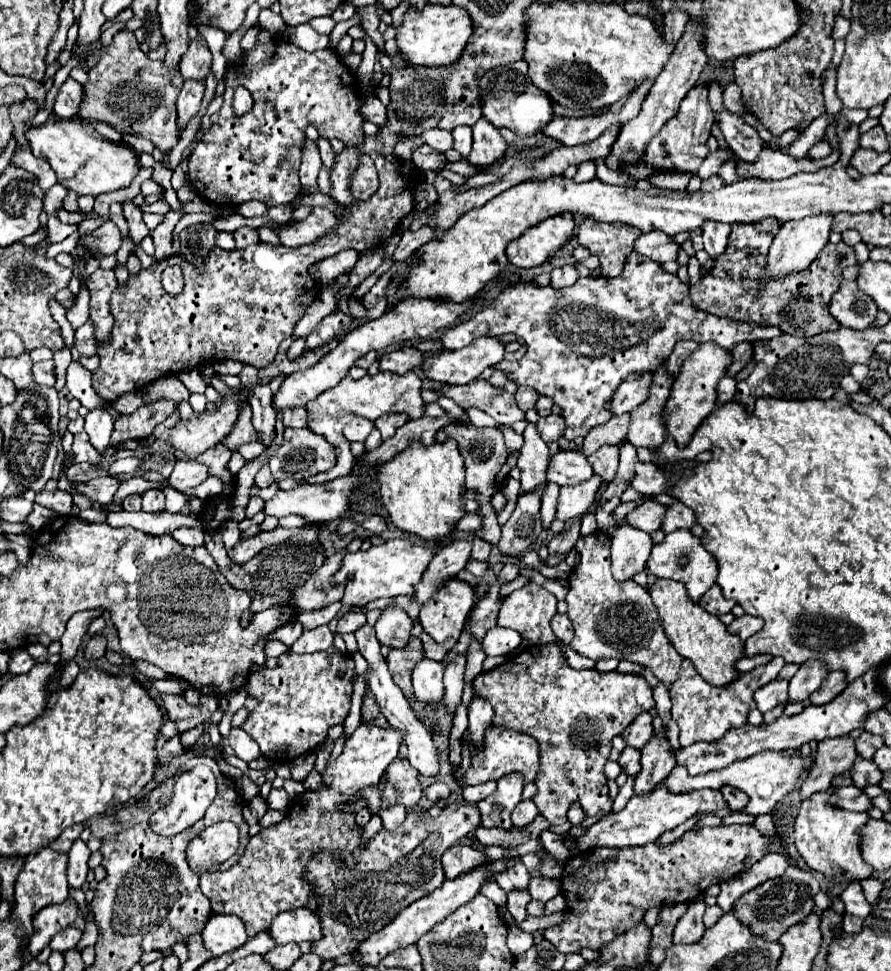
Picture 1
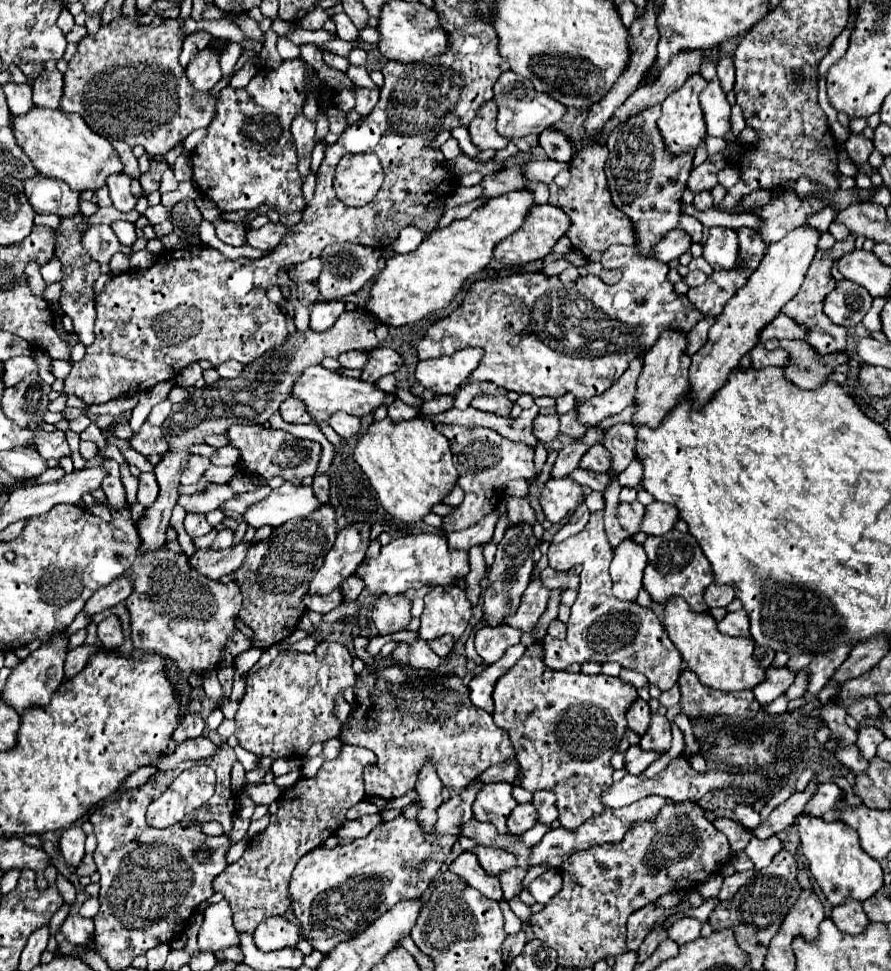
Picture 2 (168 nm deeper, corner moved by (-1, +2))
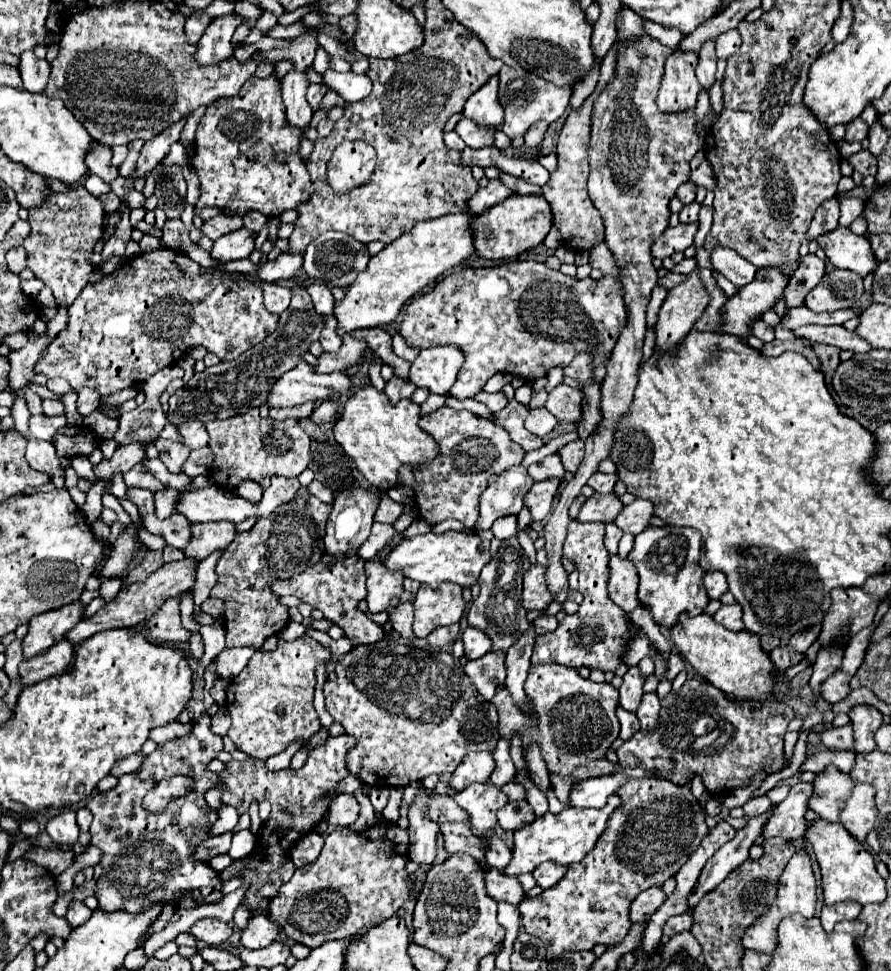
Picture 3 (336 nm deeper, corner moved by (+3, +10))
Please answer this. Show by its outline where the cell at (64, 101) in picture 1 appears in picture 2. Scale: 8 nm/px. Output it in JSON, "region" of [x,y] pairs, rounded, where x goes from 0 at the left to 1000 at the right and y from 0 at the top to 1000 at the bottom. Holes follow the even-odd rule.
{"region":[[[48,73],[37,88],[37,104],[42,110],[66,112],[71,100],[71,77],[66,73]]]}

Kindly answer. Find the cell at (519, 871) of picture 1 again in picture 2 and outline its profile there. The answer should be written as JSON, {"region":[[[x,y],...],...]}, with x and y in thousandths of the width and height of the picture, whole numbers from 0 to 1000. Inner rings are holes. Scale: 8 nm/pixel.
{"region":[[[535,870],[531,876],[533,876],[533,881],[538,883],[538,889],[542,891],[542,895],[549,901],[560,903],[562,897],[574,895],[574,893],[580,893],[580,885],[571,876],[553,874],[553,872],[540,872],[540,870]]]}

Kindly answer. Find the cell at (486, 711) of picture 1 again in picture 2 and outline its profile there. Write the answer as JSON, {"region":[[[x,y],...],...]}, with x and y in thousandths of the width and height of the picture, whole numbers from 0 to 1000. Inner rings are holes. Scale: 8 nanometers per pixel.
{"region":[[[580,662],[574,668],[569,668],[569,673],[560,681],[547,685],[547,689],[540,695],[529,699],[529,703],[526,703],[526,720],[529,720],[529,724],[533,728],[544,730],[547,734],[553,734],[551,714],[553,714],[556,701],[558,701],[560,695],[565,695],[569,689],[574,689],[578,685],[578,681],[585,679],[587,673],[589,673],[589,666],[585,662]]]}

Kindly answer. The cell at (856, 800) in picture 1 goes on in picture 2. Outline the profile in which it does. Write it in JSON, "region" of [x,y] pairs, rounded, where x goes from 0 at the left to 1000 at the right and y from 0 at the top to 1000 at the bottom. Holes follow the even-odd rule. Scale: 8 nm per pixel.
{"region":[[[921,806],[919,813],[915,815],[915,821],[906,827],[901,835],[912,837],[915,841],[921,841],[924,837],[937,833],[942,825],[946,825],[946,813],[937,806]]]}

